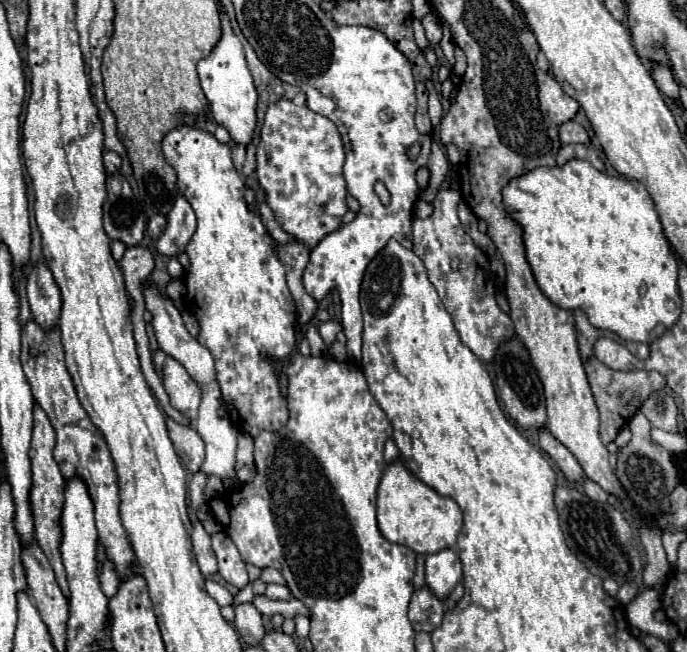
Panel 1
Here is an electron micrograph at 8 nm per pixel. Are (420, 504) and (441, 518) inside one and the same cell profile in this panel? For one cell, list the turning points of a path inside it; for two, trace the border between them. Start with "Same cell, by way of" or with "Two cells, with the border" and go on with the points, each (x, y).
Same cell, by way of (429, 512)

